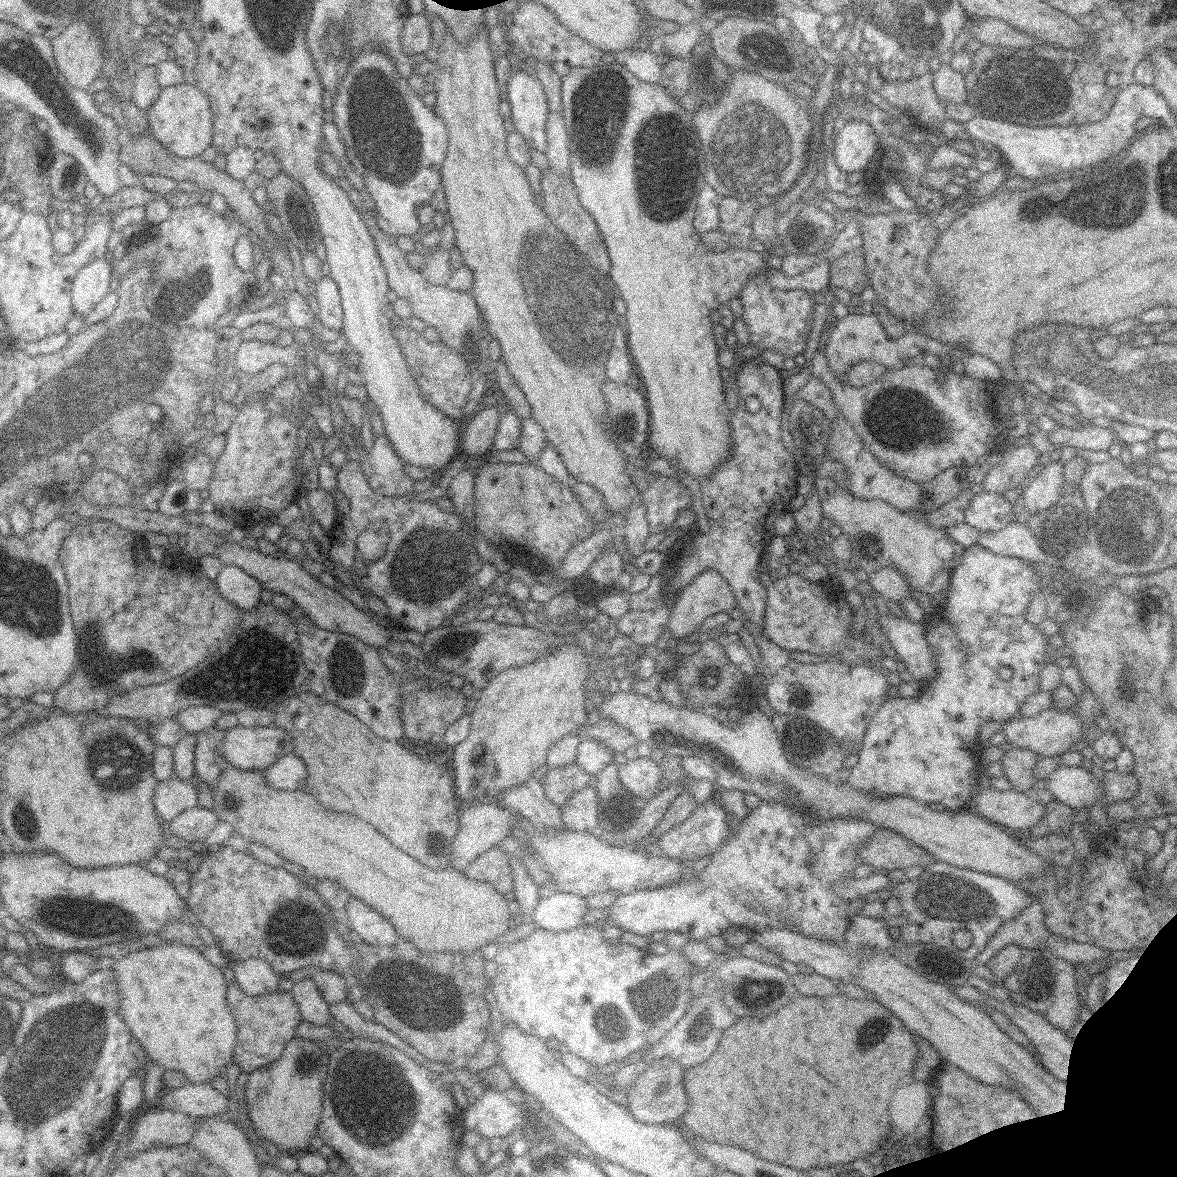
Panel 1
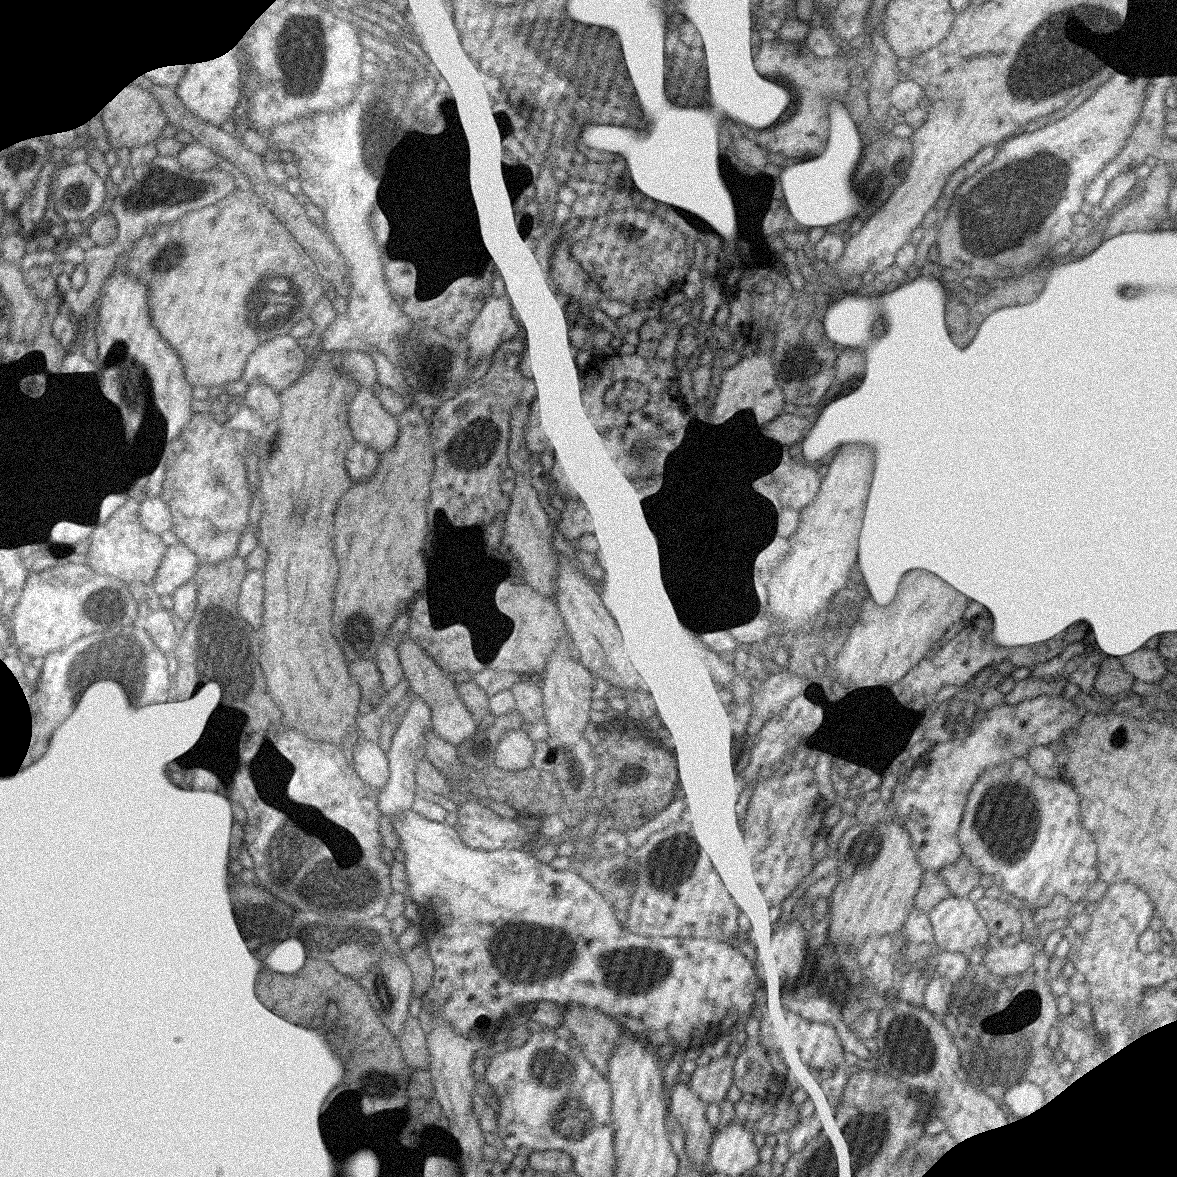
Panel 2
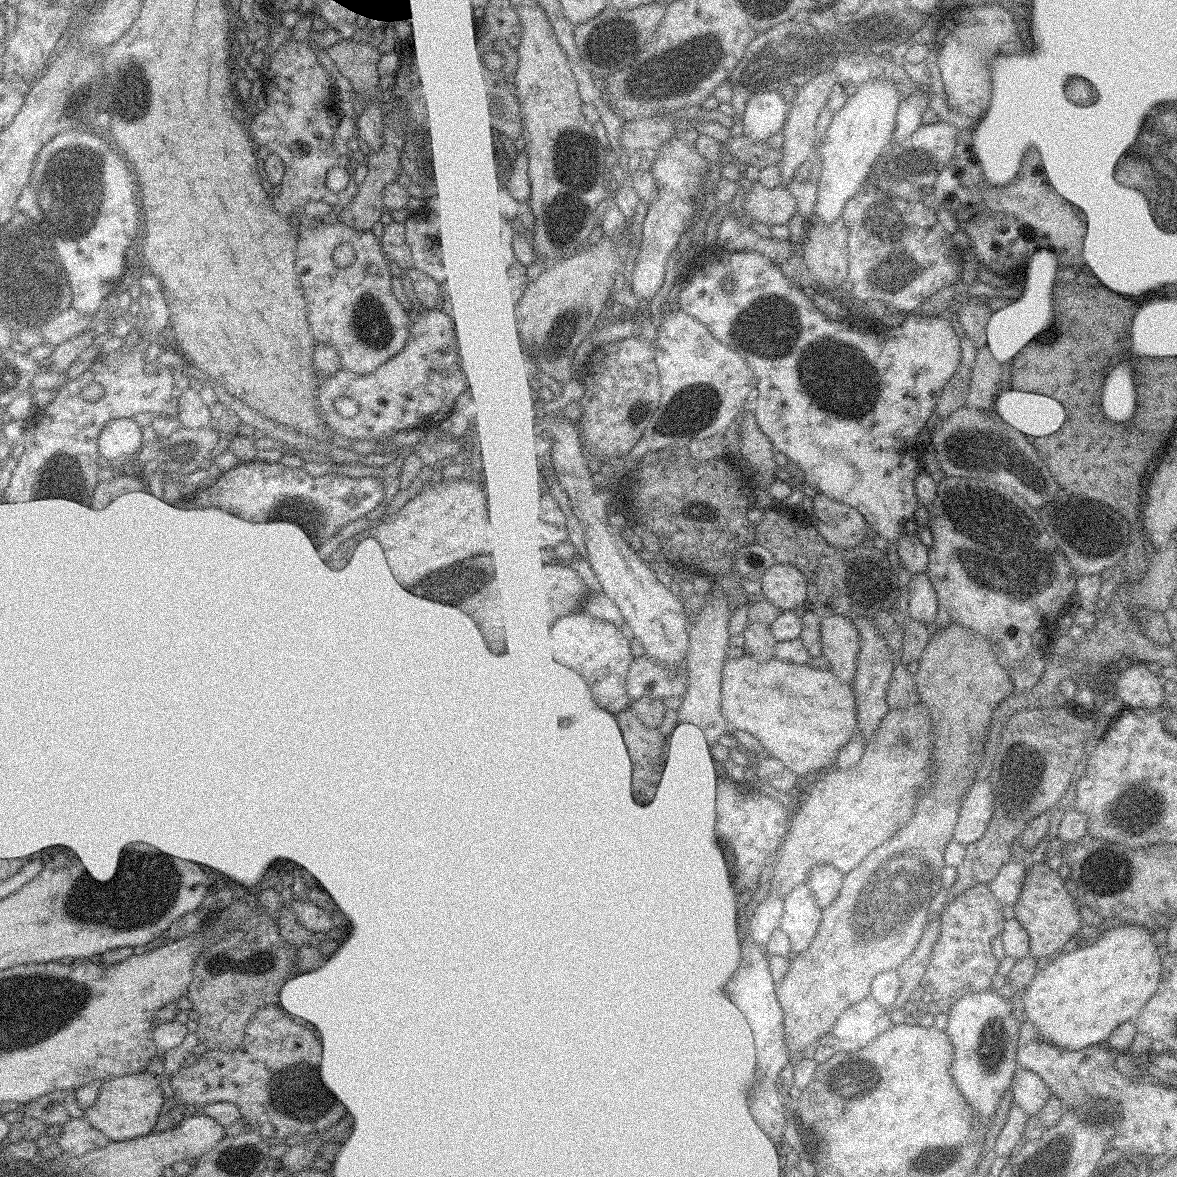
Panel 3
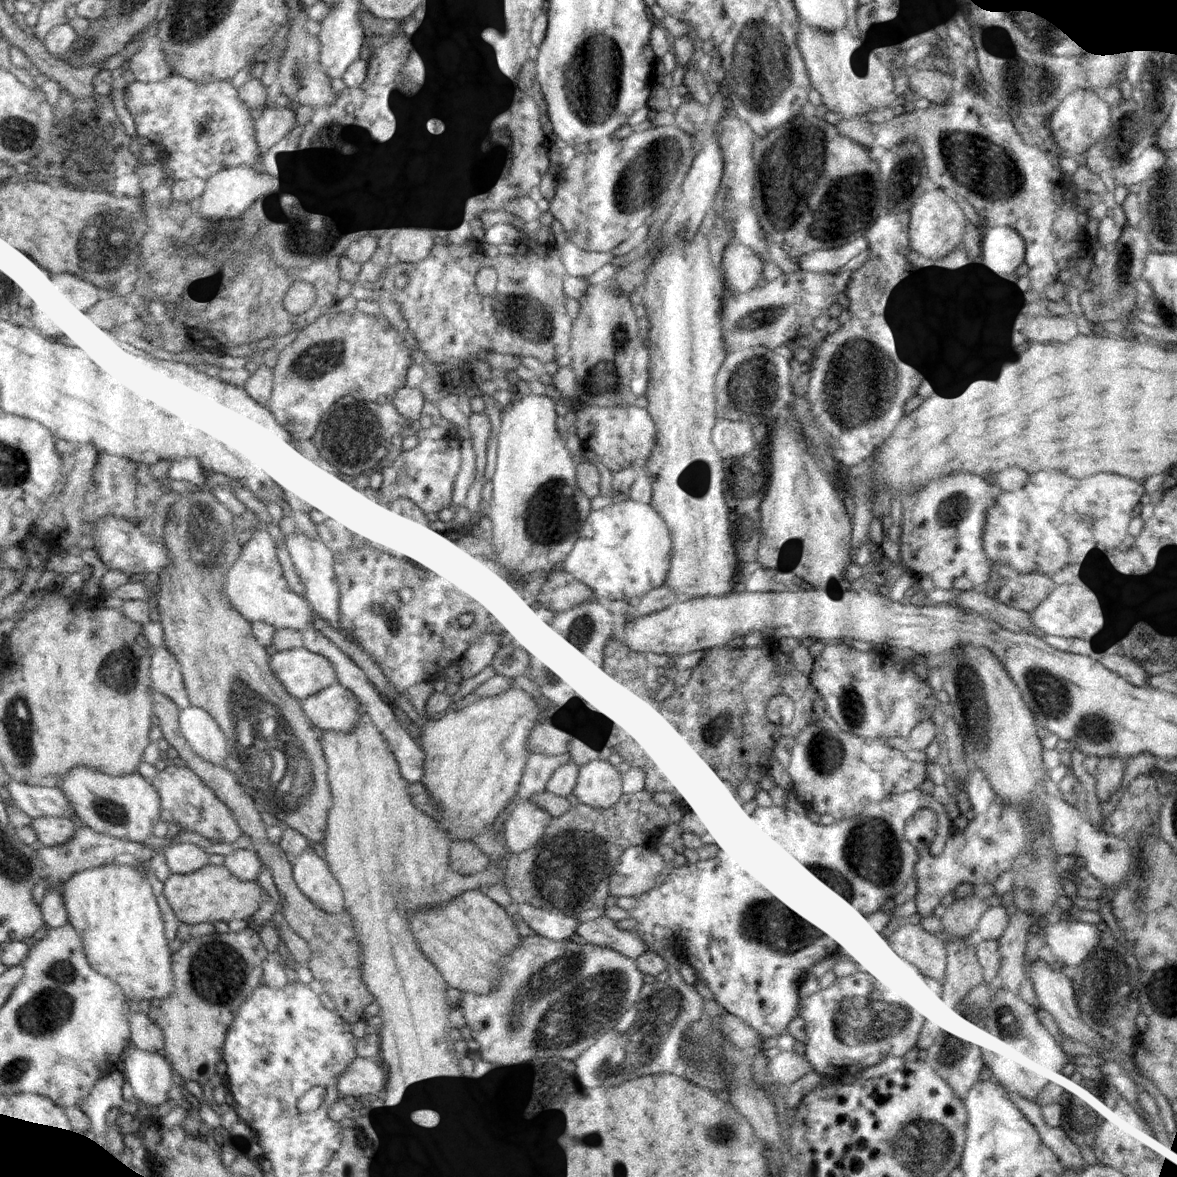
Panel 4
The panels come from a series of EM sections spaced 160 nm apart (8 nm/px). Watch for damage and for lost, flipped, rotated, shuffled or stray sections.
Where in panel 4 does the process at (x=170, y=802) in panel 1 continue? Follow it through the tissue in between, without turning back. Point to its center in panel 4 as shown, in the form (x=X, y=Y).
(x=165, y=675)

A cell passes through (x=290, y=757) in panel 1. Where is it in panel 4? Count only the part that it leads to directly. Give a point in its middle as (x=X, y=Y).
(x=334, y=709)

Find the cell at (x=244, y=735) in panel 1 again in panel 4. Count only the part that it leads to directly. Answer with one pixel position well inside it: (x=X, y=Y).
(x=303, y=672)

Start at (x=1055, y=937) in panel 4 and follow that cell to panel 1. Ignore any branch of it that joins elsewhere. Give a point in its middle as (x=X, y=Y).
(x=1078, y=788)

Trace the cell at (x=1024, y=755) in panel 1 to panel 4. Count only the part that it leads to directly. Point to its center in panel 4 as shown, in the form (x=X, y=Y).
(x=961, y=918)

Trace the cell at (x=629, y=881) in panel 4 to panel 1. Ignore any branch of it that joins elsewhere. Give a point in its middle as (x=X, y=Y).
(x=706, y=829)

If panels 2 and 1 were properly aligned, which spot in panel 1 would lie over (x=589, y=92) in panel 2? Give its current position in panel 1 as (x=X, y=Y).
(x=86, y=433)

